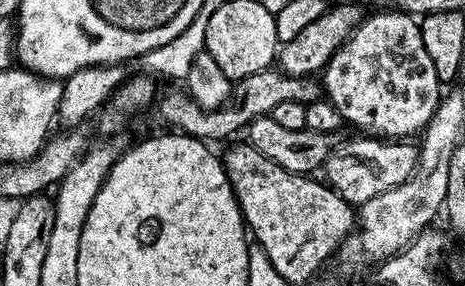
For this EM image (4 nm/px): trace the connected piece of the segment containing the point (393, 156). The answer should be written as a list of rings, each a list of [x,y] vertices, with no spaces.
[[[362,138],[339,143],[324,165],[325,183],[339,192],[352,206],[361,206],[368,198],[400,186],[414,172],[418,165],[418,148],[410,142],[391,142],[386,138]]]

